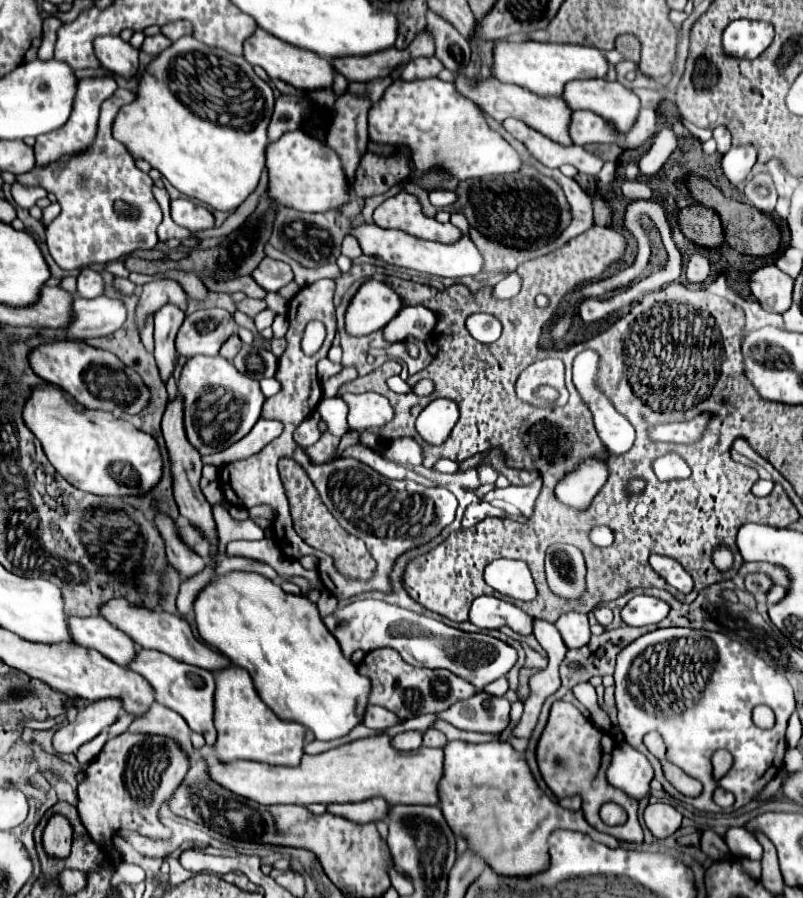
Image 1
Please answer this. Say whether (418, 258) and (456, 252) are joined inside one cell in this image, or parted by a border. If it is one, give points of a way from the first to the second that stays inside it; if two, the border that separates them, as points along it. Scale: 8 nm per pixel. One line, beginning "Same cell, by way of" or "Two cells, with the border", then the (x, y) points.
Same cell, by way of (437, 254)

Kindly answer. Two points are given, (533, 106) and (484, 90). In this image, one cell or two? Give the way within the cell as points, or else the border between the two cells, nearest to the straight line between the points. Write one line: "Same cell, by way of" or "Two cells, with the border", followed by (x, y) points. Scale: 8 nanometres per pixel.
Same cell, by way of (508, 96)

